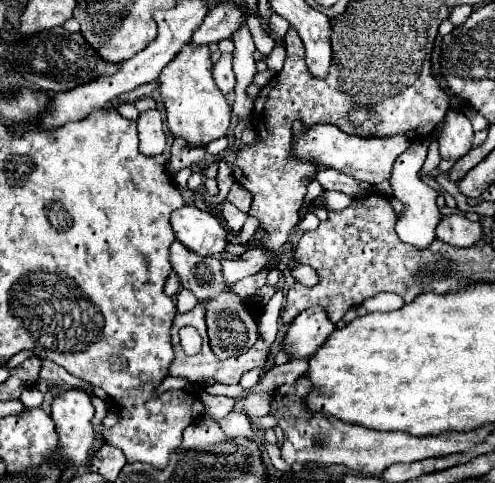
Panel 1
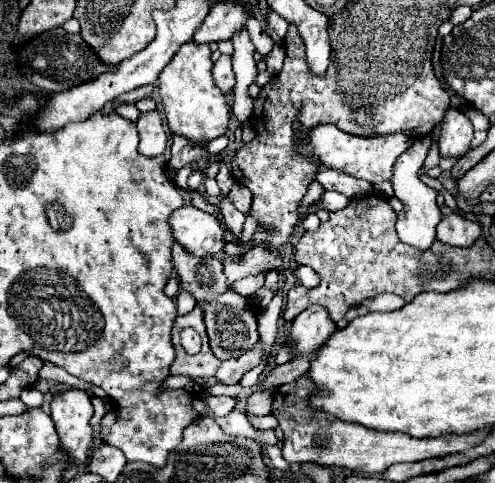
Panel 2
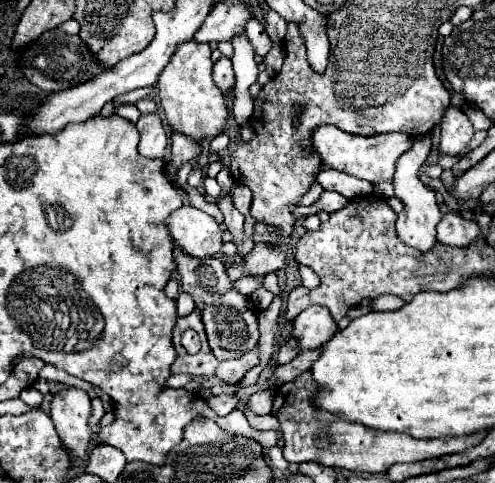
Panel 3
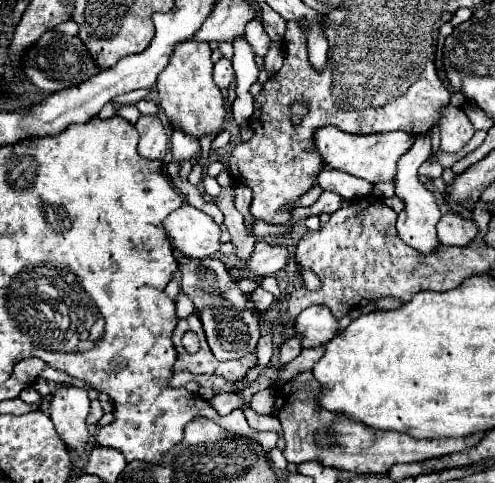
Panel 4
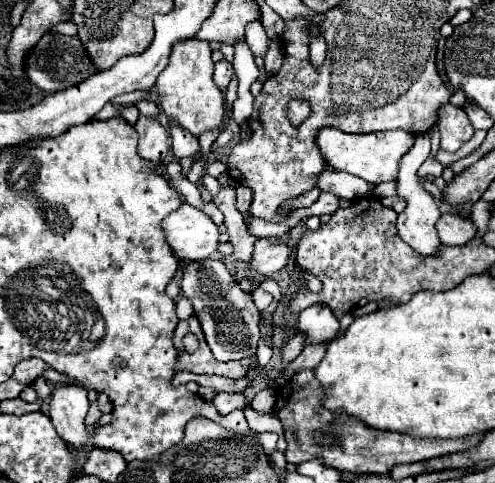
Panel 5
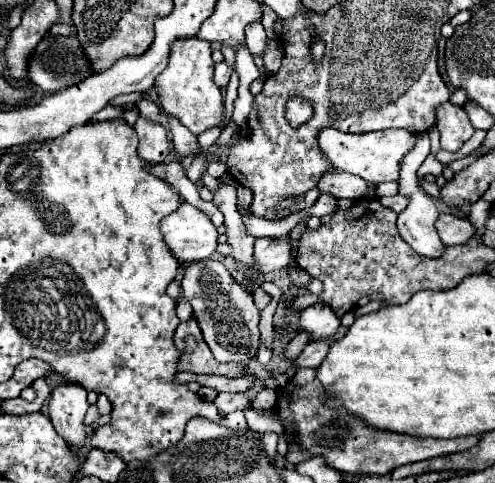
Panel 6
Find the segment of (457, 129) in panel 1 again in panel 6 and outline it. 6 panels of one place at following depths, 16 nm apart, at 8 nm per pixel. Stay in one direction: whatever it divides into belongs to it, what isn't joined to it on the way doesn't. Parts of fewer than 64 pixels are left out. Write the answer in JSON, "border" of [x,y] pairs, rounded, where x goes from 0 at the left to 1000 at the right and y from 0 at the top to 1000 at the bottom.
{"border":[[[893,215],[881,228],[881,261],[889,269],[889,302],[893,311],[921,315],[933,306],[933,298],[958,277],[958,265],[937,232],[937,224],[917,215]]]}

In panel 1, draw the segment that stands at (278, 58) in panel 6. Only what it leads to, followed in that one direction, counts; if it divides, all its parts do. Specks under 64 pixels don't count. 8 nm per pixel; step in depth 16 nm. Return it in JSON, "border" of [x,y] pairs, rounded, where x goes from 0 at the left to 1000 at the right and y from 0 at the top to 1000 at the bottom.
{"border":[[[558,91],[554,104],[545,108],[545,116],[537,120],[537,133],[541,133],[541,145],[549,153],[562,153],[570,145],[570,133],[574,133],[574,120],[578,120],[578,104],[574,104],[574,91]]]}

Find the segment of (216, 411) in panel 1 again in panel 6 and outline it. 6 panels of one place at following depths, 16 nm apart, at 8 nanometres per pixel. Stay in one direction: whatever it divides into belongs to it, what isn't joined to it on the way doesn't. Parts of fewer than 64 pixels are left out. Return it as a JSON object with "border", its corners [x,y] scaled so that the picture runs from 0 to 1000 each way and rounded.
{"border":[[[444,812],[432,828],[436,845],[448,853],[448,857],[461,857],[461,853],[473,853],[473,849],[497,849],[497,845],[509,845],[505,828],[497,816],[461,816],[461,812]]]}

